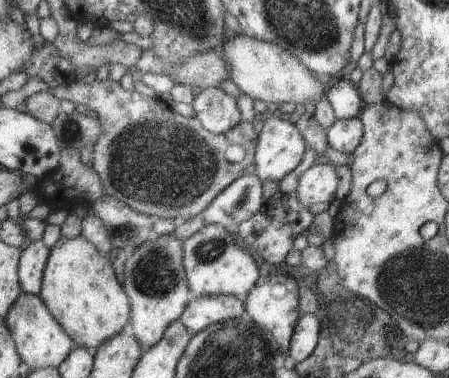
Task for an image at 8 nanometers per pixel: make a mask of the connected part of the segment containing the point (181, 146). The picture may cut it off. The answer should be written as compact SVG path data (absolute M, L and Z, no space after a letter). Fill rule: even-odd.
M106 79L92 83L79 80L56 87L43 86L60 101L69 100L85 104L97 114L101 130L92 146L92 169L97 173L105 194L112 196L142 215L153 218L191 218L203 212L209 203L233 180L256 172L254 152L259 134L253 131L251 122L239 121L234 127L221 134L205 130L197 117L183 117L169 107L163 106L156 97L148 97L136 91L124 90L119 81Z

